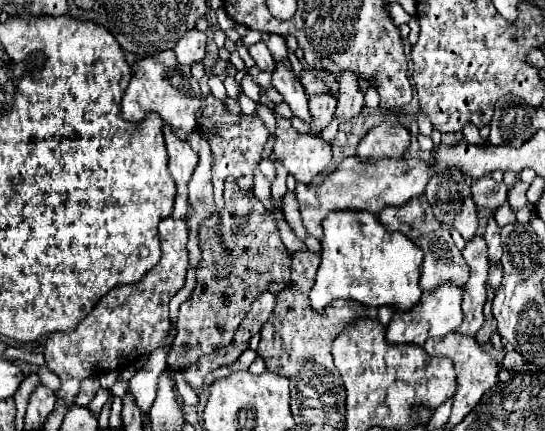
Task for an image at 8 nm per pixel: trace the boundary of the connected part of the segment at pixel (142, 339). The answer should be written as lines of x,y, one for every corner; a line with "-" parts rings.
165,218
159,224
163,256
139,282
121,284
109,290
71,332
53,332
45,342
47,368
59,376
61,388
55,392
55,402
75,404
79,386
85,378
101,372
117,370
139,356
149,356
165,338
169,322
169,300
183,288
187,272
187,226
185,220

